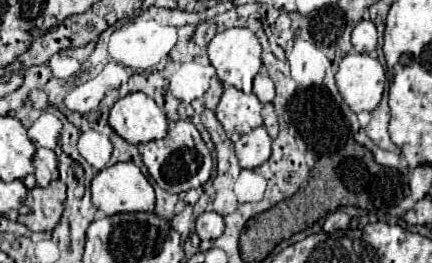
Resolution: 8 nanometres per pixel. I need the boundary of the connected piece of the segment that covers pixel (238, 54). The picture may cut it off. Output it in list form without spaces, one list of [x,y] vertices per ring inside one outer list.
[[[225,29],[211,39],[209,61],[215,67],[217,77],[223,85],[233,85],[245,93],[251,93],[253,79],[261,69],[261,45],[249,29]]]

